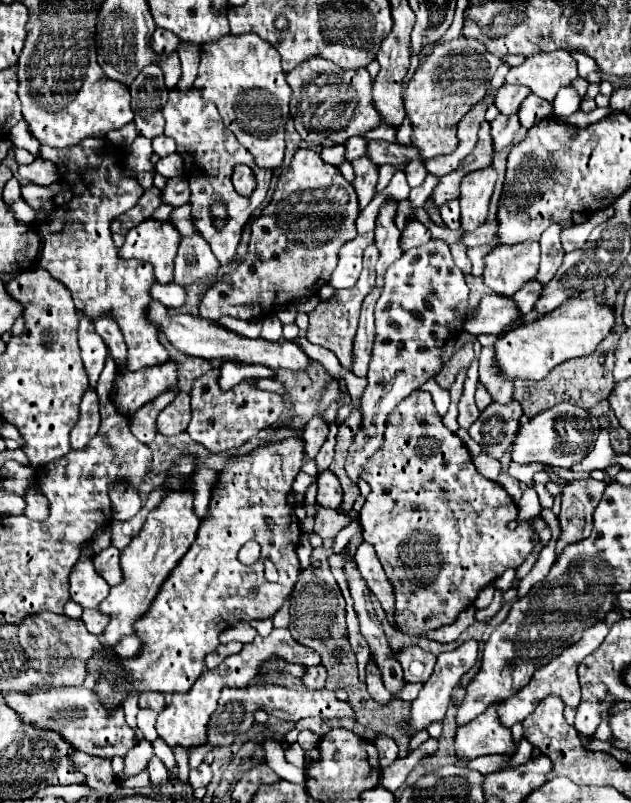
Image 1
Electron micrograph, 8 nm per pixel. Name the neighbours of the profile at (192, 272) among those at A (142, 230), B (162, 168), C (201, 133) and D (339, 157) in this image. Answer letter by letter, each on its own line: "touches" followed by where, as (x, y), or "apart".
A: touches (174, 259)
B: apart
C: touches (209, 247)
D: apart

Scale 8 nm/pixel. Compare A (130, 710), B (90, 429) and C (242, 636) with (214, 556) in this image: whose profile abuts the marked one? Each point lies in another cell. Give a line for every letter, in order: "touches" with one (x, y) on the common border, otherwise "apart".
A: touches (128, 692)
B: apart
C: touches (230, 627)

